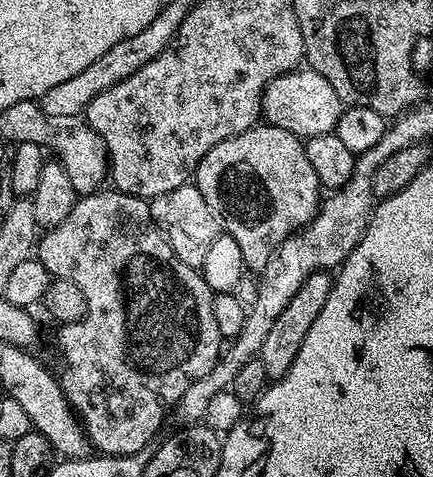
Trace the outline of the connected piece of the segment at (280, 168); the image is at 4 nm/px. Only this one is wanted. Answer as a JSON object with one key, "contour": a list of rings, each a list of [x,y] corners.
{"contour":[[[266,123],[217,143],[217,147],[213,147],[213,151],[209,151],[209,155],[205,155],[205,159],[201,159],[195,168],[193,184],[201,191],[201,195],[205,195],[205,203],[209,203],[225,232],[237,239],[244,266],[252,271],[263,269],[269,263],[273,251],[277,251],[277,247],[281,247],[289,235],[303,229],[315,218],[321,204],[321,186],[317,171],[313,171],[309,163],[306,144],[289,131]]]}

